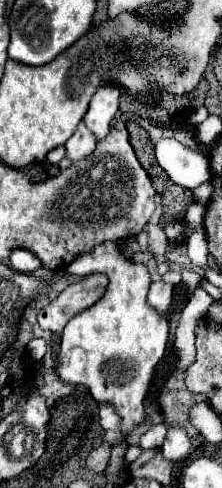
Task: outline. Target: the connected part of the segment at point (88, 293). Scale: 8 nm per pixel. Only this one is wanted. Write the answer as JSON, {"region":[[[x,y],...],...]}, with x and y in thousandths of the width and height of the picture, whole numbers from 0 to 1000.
{"region":[[[396,561],[360,578],[315,582],[297,594],[261,602],[207,631],[180,635],[171,643],[171,664],[189,676],[225,676],[270,684],[297,660],[369,639],[369,631],[414,627],[468,607],[468,594],[486,586],[486,570],[468,561]]]}

